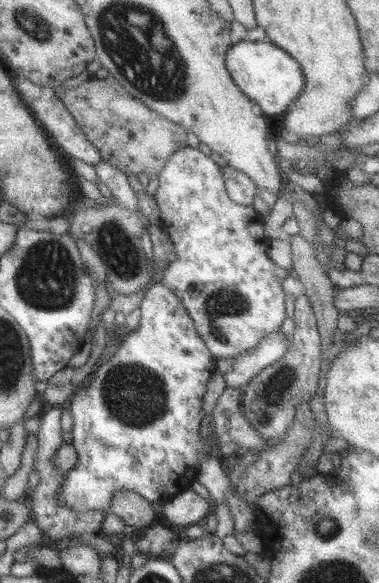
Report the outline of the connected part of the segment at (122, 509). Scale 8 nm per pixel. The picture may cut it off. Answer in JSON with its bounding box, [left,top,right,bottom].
[111,489,153,528]

